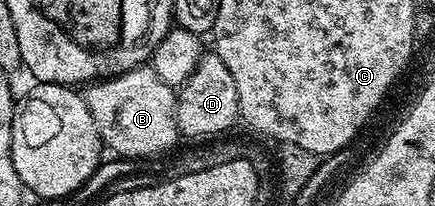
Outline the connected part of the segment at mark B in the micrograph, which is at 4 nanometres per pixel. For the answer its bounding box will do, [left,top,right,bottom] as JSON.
[82,65,182,161]

